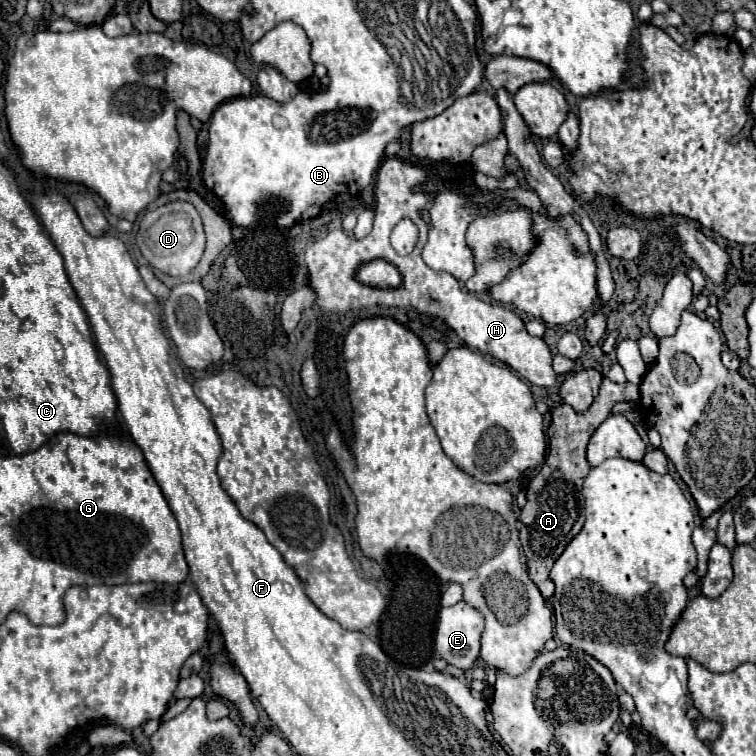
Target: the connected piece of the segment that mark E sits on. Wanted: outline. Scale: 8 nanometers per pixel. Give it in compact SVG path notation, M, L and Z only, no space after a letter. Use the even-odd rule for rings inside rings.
M459 601L443 607L435 633L435 651L459 669L471 669L479 657L479 639L483 633L483 613Z

